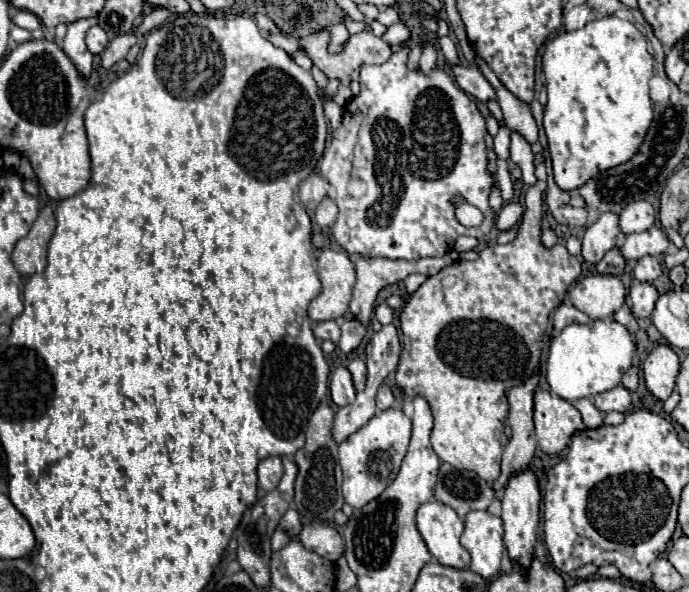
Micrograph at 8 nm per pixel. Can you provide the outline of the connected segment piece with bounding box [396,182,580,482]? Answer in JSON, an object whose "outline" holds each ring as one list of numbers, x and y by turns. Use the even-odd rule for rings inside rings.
{"outline":[[536,182,534,186,530,186,528,194,526,194,526,210,524,216,518,224,518,236,508,242,508,244,492,244,486,246,484,250,478,252,478,258,472,262,454,262,450,266,446,266,442,272,438,272,436,276,430,276,406,302,402,316,400,316,400,326,402,326,402,334,404,334,404,348,400,354,400,362,398,362,398,370,396,370,396,384,404,390,406,396,416,396,422,394,434,414,434,432,432,432,432,448,438,454,438,458,442,462,448,462,454,468,464,468,464,470,472,470,478,476,482,476,486,482,494,482,498,478,500,472,500,458,502,452,508,444,508,438,504,434,504,420,508,416,508,390,512,386,520,386,524,384,530,376,534,376,534,372,540,368,542,364,542,352,546,346,546,332,548,332,548,324,550,324,550,312,554,308,558,308,562,304,562,300,566,298,568,286,572,282,578,280,580,276,580,262,568,254,568,250,562,244,554,244,552,248,544,246,540,240,540,230,542,230,542,192,544,192,546,184,544,182]]}

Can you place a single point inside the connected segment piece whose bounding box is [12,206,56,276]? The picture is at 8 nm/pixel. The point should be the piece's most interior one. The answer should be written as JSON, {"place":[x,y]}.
{"place":[29,255]}

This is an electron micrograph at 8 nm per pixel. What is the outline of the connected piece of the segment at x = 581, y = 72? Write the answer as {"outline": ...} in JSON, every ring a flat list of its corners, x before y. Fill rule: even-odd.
{"outline":[[606,16,580,30,558,34,544,50,544,76,548,104,544,108,544,130,552,156,554,180,562,190,574,190,598,172,628,162,640,148,652,122,652,102,648,82,654,74,654,58,648,54,648,40,628,20]]}

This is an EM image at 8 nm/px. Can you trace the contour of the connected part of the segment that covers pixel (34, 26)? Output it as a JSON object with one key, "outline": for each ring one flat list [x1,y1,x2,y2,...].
{"outline":[[20,10,12,20,14,20,14,24,18,24,20,28,26,28,30,32,34,32,34,30,38,30,42,26,40,20,36,20,36,16,32,12,24,12,24,10]]}

